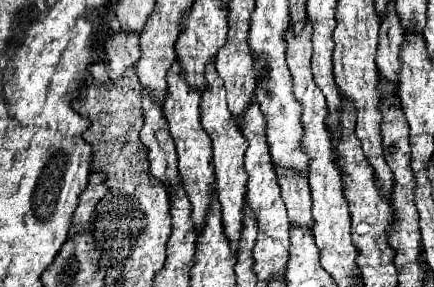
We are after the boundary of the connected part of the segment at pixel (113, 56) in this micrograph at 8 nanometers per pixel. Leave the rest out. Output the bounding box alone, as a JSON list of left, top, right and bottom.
[102,32,140,80]

